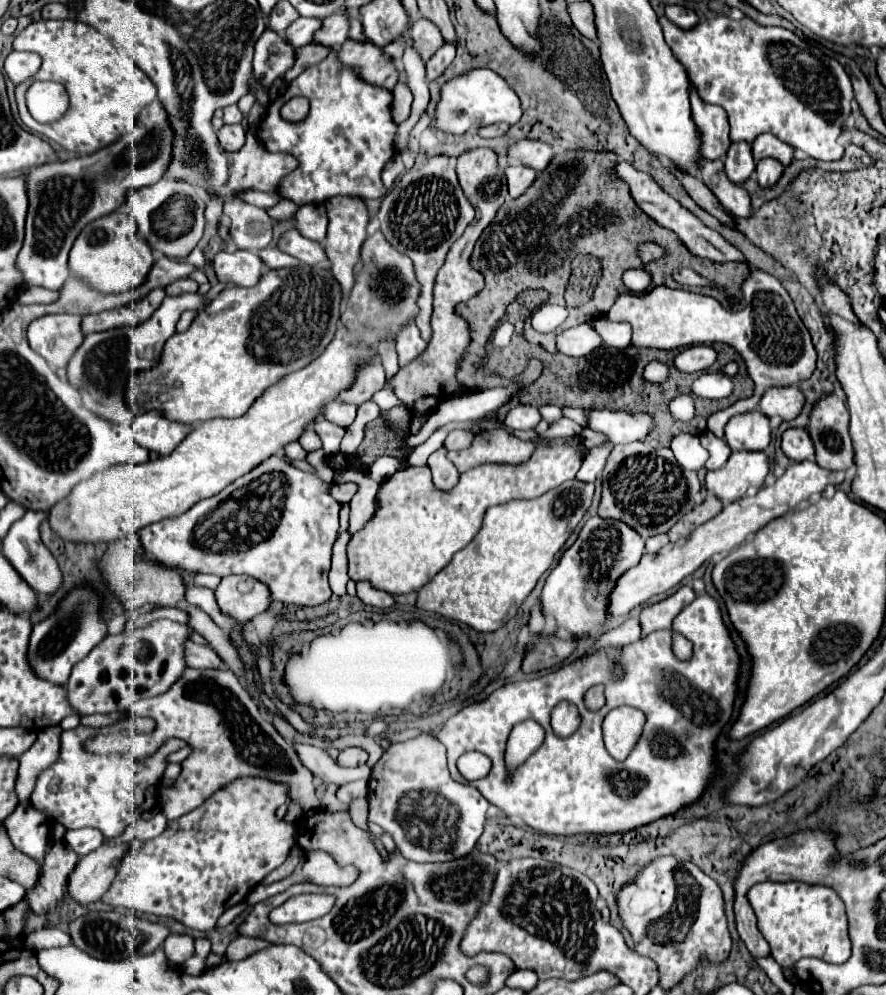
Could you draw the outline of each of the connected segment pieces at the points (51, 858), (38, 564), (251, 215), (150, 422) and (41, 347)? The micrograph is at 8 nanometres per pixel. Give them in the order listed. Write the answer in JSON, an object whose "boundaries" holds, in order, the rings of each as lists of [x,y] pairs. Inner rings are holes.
{"boundaries":[[[[49,840],[49,848],[45,848],[45,856],[39,864],[41,876],[27,892],[29,906],[35,912],[49,910],[57,900],[65,900],[65,880],[69,878],[69,870],[77,864],[79,856],[63,842],[63,840]]],[[[29,510],[21,520],[17,520],[17,524],[13,524],[13,528],[7,532],[7,536],[3,538],[3,546],[1,546],[1,554],[11,562],[11,566],[21,574],[21,578],[41,596],[51,596],[57,592],[57,588],[61,588],[63,584],[63,574],[57,566],[57,560],[53,558],[53,554],[43,546],[41,538],[39,538],[39,522],[45,520],[47,514],[41,512],[33,512]]],[[[231,198],[225,202],[223,212],[231,218],[229,234],[239,250],[263,250],[273,240],[273,220],[267,210],[257,208],[253,204],[245,204],[243,200]]],[[[147,412],[135,418],[133,432],[139,446],[143,446],[149,452],[157,452],[159,456],[167,456],[177,448],[177,444],[189,434],[187,424],[169,424],[163,416],[157,416],[157,412]]],[[[49,314],[33,320],[27,328],[29,346],[55,368],[63,368],[69,356],[81,346],[81,316],[77,314]]]]}

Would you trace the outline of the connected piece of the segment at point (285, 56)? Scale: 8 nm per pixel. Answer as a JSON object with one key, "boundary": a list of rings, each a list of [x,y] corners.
{"boundary":[[[265,30],[255,44],[253,72],[261,84],[271,86],[293,66],[293,48],[285,44],[285,38]]]}

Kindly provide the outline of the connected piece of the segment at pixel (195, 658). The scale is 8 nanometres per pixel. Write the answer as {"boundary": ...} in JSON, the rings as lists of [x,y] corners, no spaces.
{"boundary":[[[193,640],[185,642],[185,662],[189,668],[219,668],[223,660],[207,644],[195,644]]]}

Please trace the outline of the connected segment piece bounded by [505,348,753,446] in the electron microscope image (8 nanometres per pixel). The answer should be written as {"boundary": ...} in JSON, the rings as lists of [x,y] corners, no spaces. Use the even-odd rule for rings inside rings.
{"boundary":[[[597,348],[591,352],[591,356],[583,356],[583,358],[571,358],[571,356],[561,356],[557,354],[549,354],[545,350],[539,350],[539,360],[543,362],[543,372],[541,376],[527,386],[527,390],[523,390],[521,394],[517,394],[515,398],[511,398],[511,402],[505,406],[505,412],[511,410],[513,406],[521,404],[525,400],[525,404],[533,404],[533,406],[543,406],[543,404],[555,404],[559,408],[585,408],[585,410],[627,410],[627,412],[653,412],[657,416],[657,428],[649,434],[647,442],[651,446],[669,446],[671,438],[677,432],[691,432],[691,434],[701,434],[707,426],[707,418],[723,408],[733,404],[739,398],[749,398],[753,394],[753,380],[747,376],[743,362],[739,374],[733,378],[735,380],[735,392],[729,398],[723,400],[707,400],[707,398],[699,398],[693,396],[695,400],[695,418],[689,422],[677,422],[671,414],[669,414],[669,402],[677,396],[677,394],[693,394],[691,392],[691,382],[699,376],[699,374],[683,374],[673,366],[673,358],[677,356],[677,350],[641,350],[641,348],[607,348],[607,356],[605,356],[605,348]],[[649,360],[661,360],[665,364],[671,366],[671,376],[665,384],[651,384],[645,382],[643,378],[643,368],[647,366]]]}

